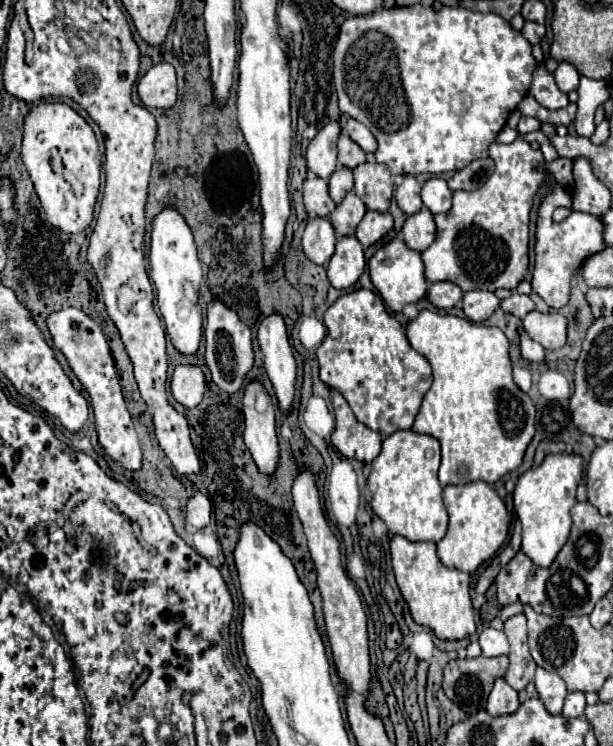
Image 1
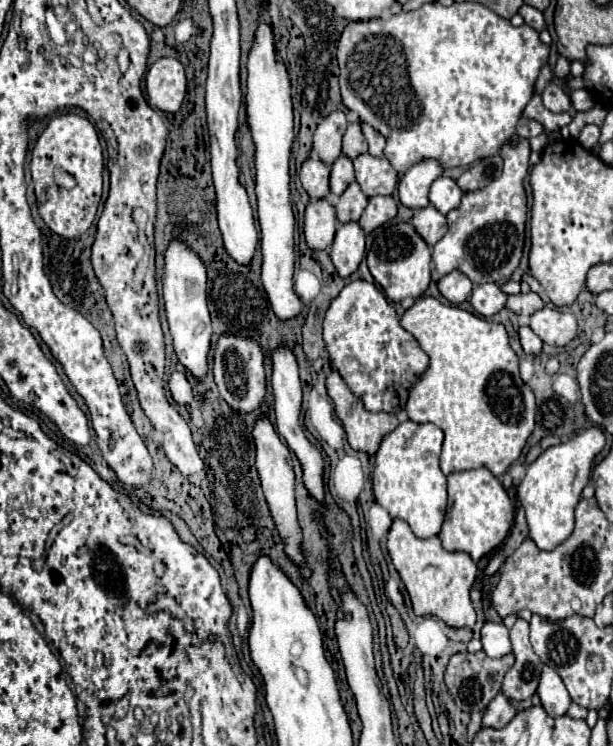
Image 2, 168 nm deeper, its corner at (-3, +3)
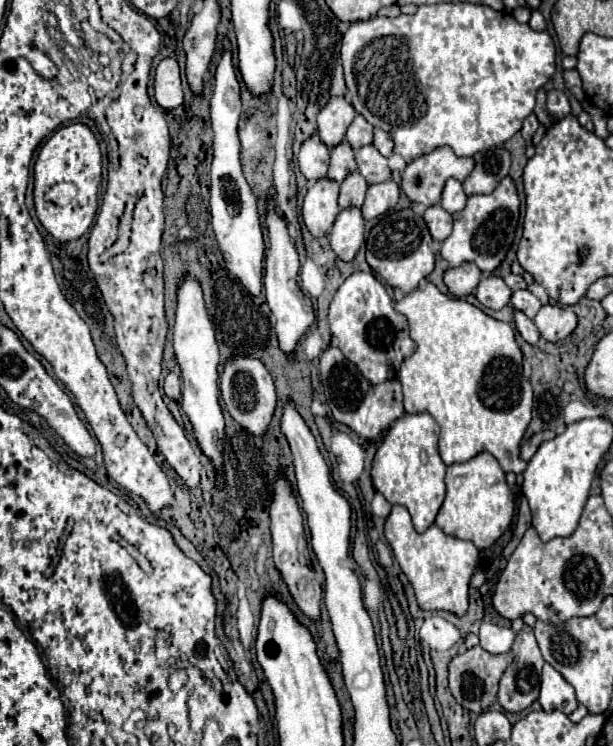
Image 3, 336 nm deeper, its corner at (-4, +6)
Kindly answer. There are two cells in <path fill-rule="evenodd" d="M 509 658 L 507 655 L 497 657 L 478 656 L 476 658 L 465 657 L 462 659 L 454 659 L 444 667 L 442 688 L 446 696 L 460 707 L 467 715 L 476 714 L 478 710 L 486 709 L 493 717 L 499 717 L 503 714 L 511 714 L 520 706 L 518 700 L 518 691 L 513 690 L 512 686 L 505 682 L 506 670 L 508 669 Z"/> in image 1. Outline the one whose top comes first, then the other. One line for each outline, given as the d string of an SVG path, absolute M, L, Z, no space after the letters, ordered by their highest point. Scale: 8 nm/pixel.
M507 655L465 657L463 660L454 659L444 667L442 688L446 696L467 715L476 714L478 710L486 709L488 695L492 691L494 681L505 675L508 665L509 658L507 658Z
M499 677L494 681L492 691L488 695L486 710L493 717L503 714L511 714L520 706L518 691L513 690L512 686L505 682L505 678Z

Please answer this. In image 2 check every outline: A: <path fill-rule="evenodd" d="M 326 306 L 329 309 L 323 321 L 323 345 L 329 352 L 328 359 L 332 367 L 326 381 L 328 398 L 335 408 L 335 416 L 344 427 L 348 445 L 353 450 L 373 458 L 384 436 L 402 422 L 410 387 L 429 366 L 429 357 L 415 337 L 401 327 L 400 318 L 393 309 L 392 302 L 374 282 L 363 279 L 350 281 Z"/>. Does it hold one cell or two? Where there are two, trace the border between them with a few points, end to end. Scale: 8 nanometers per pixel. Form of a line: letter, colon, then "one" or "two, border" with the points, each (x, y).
A: two, border (332, 368), (368, 410), (392, 411), (402, 417)

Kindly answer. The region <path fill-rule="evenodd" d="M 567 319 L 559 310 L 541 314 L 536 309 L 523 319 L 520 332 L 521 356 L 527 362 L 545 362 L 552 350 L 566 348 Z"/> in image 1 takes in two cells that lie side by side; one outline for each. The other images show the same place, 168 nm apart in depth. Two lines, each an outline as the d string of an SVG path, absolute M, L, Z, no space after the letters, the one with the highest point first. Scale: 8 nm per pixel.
M536 309L528 312L523 319L522 332L532 340L542 344L548 352L566 348L567 345L567 319L559 310L550 310L541 314Z
M520 332L521 356L527 362L545 362L549 353L542 347L542 344L530 338L525 332Z

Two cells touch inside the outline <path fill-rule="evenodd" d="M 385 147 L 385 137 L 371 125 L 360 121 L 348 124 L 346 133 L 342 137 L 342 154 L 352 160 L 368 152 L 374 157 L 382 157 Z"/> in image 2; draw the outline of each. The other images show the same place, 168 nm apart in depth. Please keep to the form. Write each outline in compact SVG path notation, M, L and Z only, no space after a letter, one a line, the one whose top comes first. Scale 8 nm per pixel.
M361 122L350 123L342 137L342 154L355 160L362 153L368 153L368 143L363 135Z
M361 122L361 128L364 138L368 143L369 154L374 155L374 157L384 156L384 149L386 147L385 137L379 131L373 129L371 125L367 125L367 123Z

